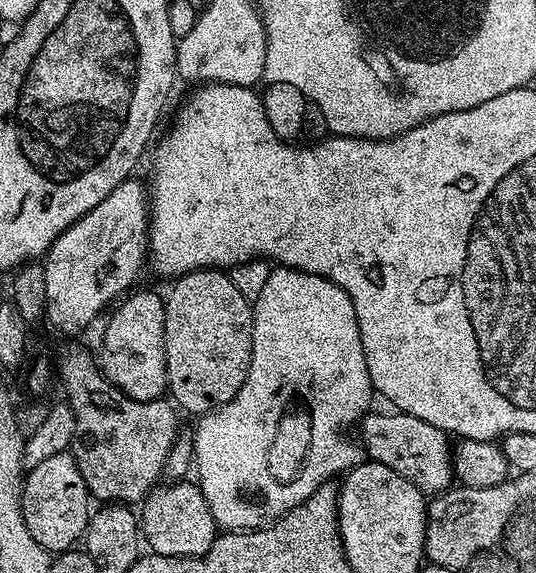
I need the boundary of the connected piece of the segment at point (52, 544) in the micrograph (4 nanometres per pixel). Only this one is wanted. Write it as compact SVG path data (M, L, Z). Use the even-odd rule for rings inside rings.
M69 451L52 454L40 466L25 473L22 485L22 513L32 538L51 554L69 552L86 535L86 525L92 513L92 497L86 489L80 466L76 466Z

